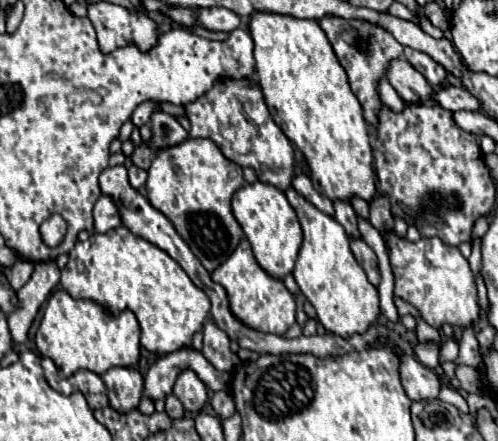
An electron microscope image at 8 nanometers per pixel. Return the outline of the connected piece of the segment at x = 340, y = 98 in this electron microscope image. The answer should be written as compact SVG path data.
M256 12L250 22L260 86L274 122L302 150L314 188L336 200L358 196L370 202L376 194L372 146L360 102L348 88L348 78L324 30L316 20Z

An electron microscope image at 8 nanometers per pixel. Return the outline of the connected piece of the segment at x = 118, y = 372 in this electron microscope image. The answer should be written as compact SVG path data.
M110 368L106 374L102 374L102 380L108 388L108 400L110 406L126 414L134 408L138 408L138 402L142 398L144 390L144 378L134 368Z

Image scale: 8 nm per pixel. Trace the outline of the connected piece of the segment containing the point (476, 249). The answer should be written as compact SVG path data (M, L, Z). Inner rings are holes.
M474 238L470 244L472 244L472 254L468 258L468 264L472 272L478 274L480 272L480 238Z

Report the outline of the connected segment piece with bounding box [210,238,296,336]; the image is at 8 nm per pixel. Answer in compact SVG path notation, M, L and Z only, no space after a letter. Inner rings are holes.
M246 238L240 240L240 244L232 252L232 256L224 264L220 264L210 276L214 282L218 282L226 290L230 310L242 324L246 324L254 330L260 330L260 332L270 332L270 334L282 336L296 322L294 296L286 290L286 286L280 280L272 278L258 266L258 262L254 260L254 254L250 250L250 242Z

